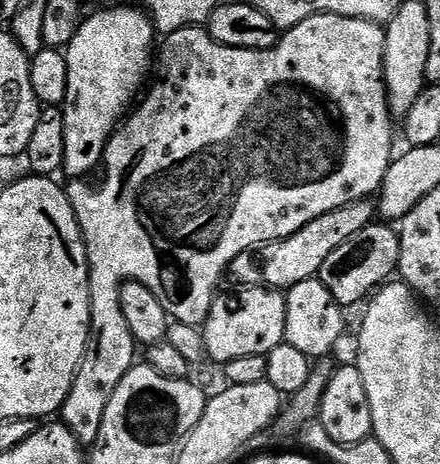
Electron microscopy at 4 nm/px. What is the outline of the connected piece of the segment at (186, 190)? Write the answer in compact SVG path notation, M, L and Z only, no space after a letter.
M314 16L288 29L278 39L276 47L270 52L236 52L216 44L207 34L193 36L182 44L177 44L165 56L161 69L157 72L157 81L149 93L144 93L145 101L137 113L134 111L114 132L105 147L105 181L101 188L92 188L89 182L73 182L68 185L69 201L75 210L75 218L81 227L83 242L87 246L89 263L89 289L91 290L91 347L85 353L81 368L73 380L71 390L65 399L65 405L59 413L60 423L65 424L75 434L83 446L97 443L99 430L103 426L103 414L107 414L107 404L111 394L138 359L139 345L131 330L127 330L127 318L123 318L121 305L121 287L130 281L142 284L163 302L167 314L174 321L200 329L204 325L213 301L218 295L217 283L228 273L233 260L245 252L253 252L266 244L285 240L303 230L311 222L331 214L348 204L372 197L380 193L381 184L389 165L395 159L393 152L393 123L395 117L389 111L389 91L385 89L385 33L376 23L369 20L350 20L343 16Z

